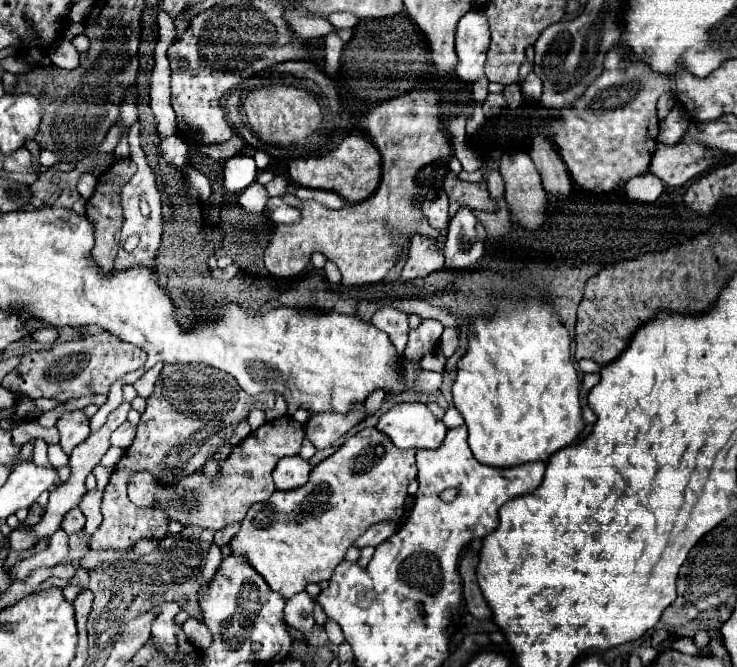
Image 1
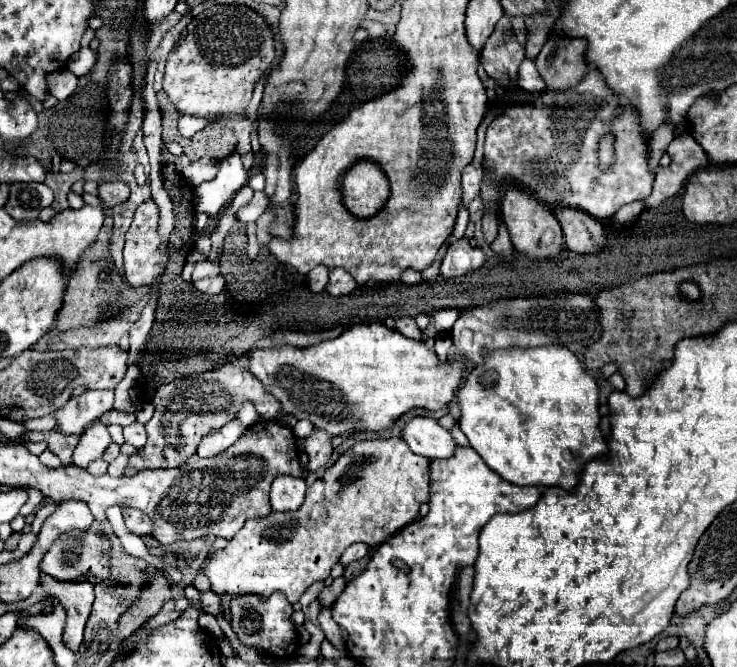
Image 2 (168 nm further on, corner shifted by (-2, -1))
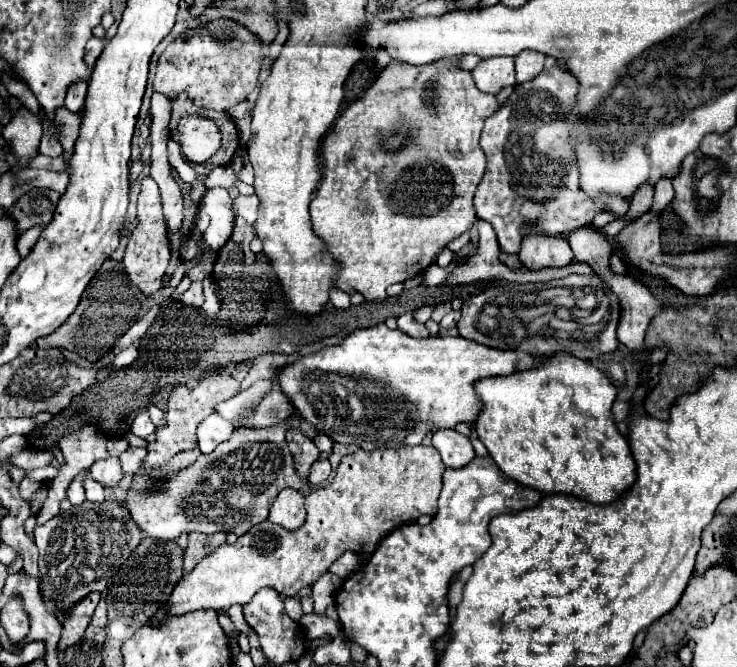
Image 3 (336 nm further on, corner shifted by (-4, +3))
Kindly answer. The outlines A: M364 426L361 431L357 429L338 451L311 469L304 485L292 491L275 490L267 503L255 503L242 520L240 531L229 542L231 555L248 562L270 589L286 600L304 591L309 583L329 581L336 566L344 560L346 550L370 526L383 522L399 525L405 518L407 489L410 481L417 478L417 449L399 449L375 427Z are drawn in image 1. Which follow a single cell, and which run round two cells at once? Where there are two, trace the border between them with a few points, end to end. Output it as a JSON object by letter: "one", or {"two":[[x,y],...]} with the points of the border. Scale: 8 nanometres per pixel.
{"A":"one"}

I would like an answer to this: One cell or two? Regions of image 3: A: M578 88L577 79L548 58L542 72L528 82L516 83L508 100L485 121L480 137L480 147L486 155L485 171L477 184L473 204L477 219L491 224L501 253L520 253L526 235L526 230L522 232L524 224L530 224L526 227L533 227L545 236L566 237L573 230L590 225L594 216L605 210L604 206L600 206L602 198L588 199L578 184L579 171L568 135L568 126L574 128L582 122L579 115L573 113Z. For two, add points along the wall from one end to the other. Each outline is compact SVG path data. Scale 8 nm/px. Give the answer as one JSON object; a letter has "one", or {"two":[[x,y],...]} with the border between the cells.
{"A":"one"}

